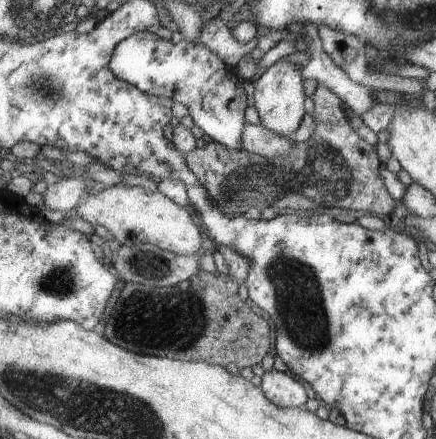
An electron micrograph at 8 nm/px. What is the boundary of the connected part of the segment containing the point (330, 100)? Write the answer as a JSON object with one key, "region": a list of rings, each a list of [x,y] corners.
{"region":[[[317,83],[316,91],[311,99],[314,103],[313,114],[316,120],[316,133],[308,141],[292,141],[292,149],[286,155],[278,157],[258,157],[242,149],[230,149],[218,142],[210,142],[204,148],[196,148],[186,153],[186,163],[193,170],[202,185],[206,185],[212,201],[228,215],[236,217],[240,213],[250,211],[252,207],[266,209],[273,206],[282,214],[326,213],[326,209],[354,209],[376,213],[386,217],[398,206],[390,191],[384,185],[380,175],[380,159],[376,147],[372,147],[354,131],[348,116],[343,112],[342,101],[330,87]]]}

